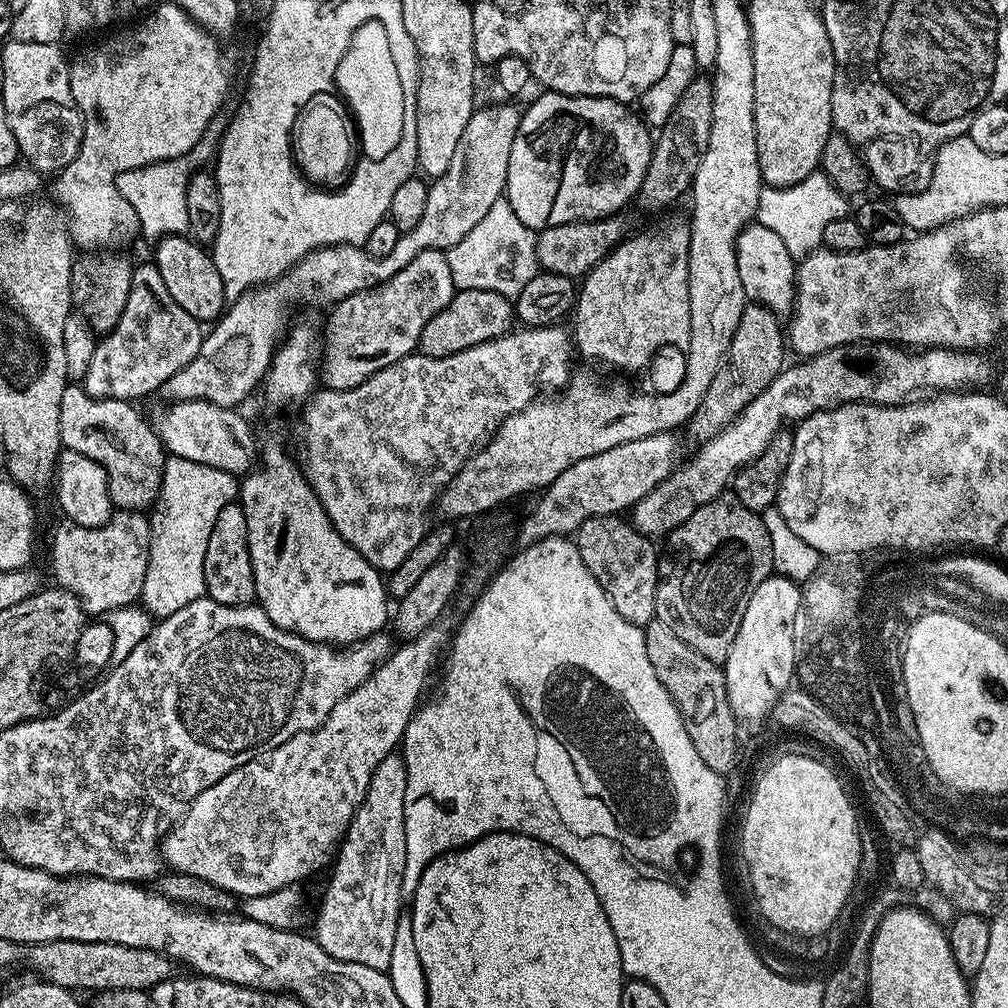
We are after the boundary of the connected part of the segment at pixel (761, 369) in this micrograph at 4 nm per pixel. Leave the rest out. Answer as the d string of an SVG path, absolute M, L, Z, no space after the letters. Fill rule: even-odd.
M755 302L745 303L734 338L730 342L723 364L710 382L701 405L686 425L686 431L696 442L712 440L731 422L785 367L786 332L779 324L777 313Z

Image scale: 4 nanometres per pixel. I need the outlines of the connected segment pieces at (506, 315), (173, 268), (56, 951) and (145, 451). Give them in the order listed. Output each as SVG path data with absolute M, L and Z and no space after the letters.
M459 290L448 305L438 310L438 314L434 314L426 326L422 326L418 352L430 358L446 358L450 354L470 350L470 346L497 340L499 336L513 331L513 328L514 304L509 297L494 290Z
M184 234L163 235L155 241L154 246L154 263L170 298L195 320L210 322L219 317L226 302L226 293L211 255L205 249L203 252L200 249L203 247L195 239Z
M48 940L45 944L34 944L27 949L28 960L37 968L39 975L54 986L71 990L89 988L92 994L113 992L114 990L151 990L166 978L164 964L166 957L154 950L142 950L130 946L118 946L110 942L78 942L77 940Z
M80 386L64 389L58 414L60 443L78 454L86 454L102 468L108 479L108 497L120 510L144 510L156 503L160 490L160 478L164 473L166 453L156 436L155 429L144 422L136 410L137 405L127 400L99 400Z

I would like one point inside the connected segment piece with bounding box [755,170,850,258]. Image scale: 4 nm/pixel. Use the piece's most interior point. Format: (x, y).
(799, 214)

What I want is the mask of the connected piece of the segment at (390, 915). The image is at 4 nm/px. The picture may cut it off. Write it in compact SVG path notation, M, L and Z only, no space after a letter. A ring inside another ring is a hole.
M403 755L382 758L370 778L366 798L358 806L334 856L336 865L316 916L314 939L334 958L387 972L396 924L402 915L400 887L406 862L404 799L408 767Z

